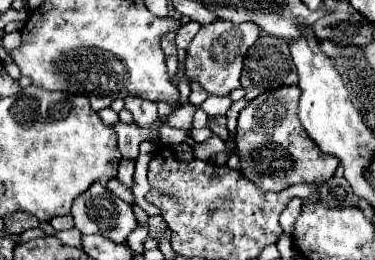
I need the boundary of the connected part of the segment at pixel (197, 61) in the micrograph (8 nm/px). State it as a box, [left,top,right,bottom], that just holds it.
[186,21,260,95]

